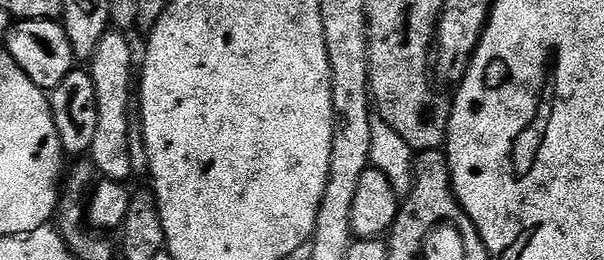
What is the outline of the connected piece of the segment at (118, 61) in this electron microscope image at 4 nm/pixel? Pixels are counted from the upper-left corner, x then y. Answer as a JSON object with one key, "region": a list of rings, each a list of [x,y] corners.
{"region":[[[115,30],[105,32],[104,37],[98,42],[90,61],[90,71],[94,78],[94,95],[98,97],[98,127],[94,133],[94,142],[90,159],[92,167],[104,180],[128,182],[133,179],[129,155],[129,119],[127,111],[130,102],[134,99],[134,68],[132,72],[132,48],[128,45],[129,37],[125,33]]]}

